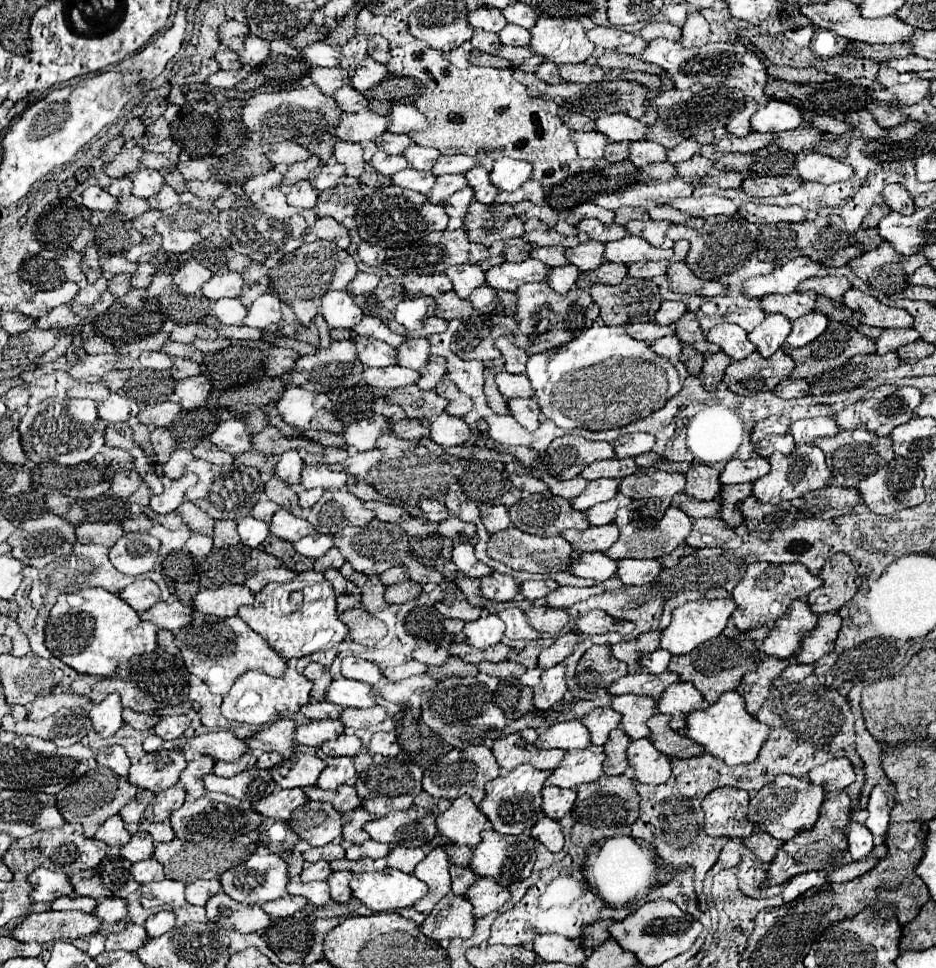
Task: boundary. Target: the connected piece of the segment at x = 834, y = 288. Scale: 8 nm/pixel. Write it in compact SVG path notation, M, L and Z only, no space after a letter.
M811 277L803 281L803 285L797 287L797 291L815 291L819 295L827 295L831 299L843 299L845 291L849 291L853 285L847 277Z

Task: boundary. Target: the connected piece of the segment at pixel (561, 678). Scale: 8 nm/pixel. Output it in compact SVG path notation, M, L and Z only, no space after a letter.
M559 663L555 667L549 667L543 671L541 675L541 683L533 687L533 699L535 699L535 707L545 711L549 709L553 703L561 701L563 695L567 693L567 681L565 681L565 671L567 665Z

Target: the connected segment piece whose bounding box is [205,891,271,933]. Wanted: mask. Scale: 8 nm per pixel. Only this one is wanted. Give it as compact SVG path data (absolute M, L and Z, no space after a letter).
M223 891L213 895L207 905L209 921L217 923L223 929L237 929L239 933L247 933L247 925L257 925L257 931L267 931L271 925L271 917L261 909L261 905L245 905Z

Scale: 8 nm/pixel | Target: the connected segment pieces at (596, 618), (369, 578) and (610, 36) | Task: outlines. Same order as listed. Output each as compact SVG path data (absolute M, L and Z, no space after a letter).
M601 609L589 611L587 615L579 617L575 621L575 631L579 633L587 633L587 635L597 635L597 633L609 633L609 631L617 631L617 633L631 633L635 629L635 623L631 621L621 621L621 619L611 619L611 615L607 615Z
M345 563L341 569L341 575L351 579L355 585L361 587L363 591L363 607L369 611L369 613L377 613L381 609L387 607L383 595L385 595L385 585L381 583L381 579L377 575L363 575L363 573L357 573L351 563Z
M595 27L591 31L587 31L587 37L595 43L595 47L601 51L611 51L619 45L627 45L635 39L633 33L629 31L623 31L623 29L617 29L617 27Z

